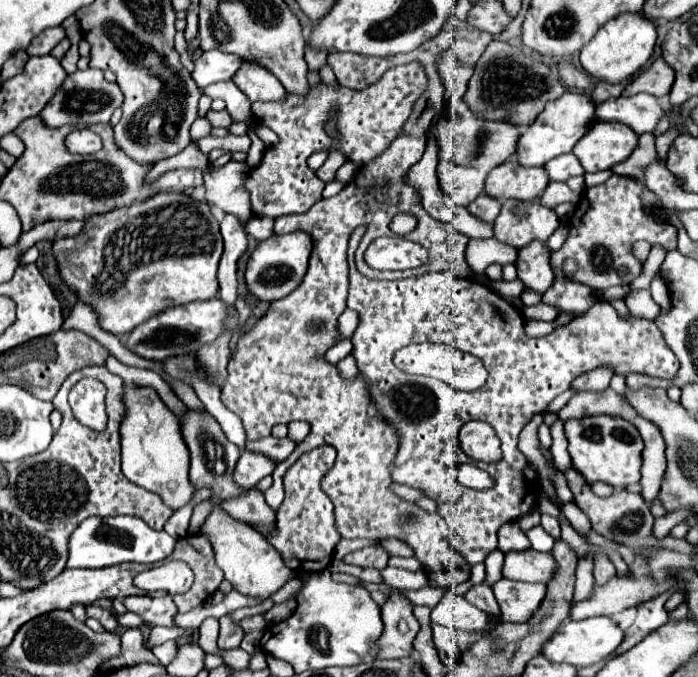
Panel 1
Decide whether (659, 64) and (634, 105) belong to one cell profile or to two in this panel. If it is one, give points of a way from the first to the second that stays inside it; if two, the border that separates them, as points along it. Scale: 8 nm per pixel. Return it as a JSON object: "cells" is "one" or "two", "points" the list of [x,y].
{"cells":"two","points":[[622,95],[629,97],[634,96],[638,93],[647,93],[659,97],[662,100]]}

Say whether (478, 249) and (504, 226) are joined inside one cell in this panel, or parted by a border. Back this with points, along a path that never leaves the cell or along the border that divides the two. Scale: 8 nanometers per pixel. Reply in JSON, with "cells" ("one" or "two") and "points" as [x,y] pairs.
{"cells":"two","points":[[494,237],[499,242],[508,244],[518,251]]}

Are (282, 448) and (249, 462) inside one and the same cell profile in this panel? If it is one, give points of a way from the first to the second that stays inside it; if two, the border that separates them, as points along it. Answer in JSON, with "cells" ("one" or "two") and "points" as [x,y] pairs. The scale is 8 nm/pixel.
{"cells":"two","points":[[244,451],[251,451],[256,452],[257,454],[263,454],[263,456],[267,456],[269,460],[275,462],[277,466]]}

